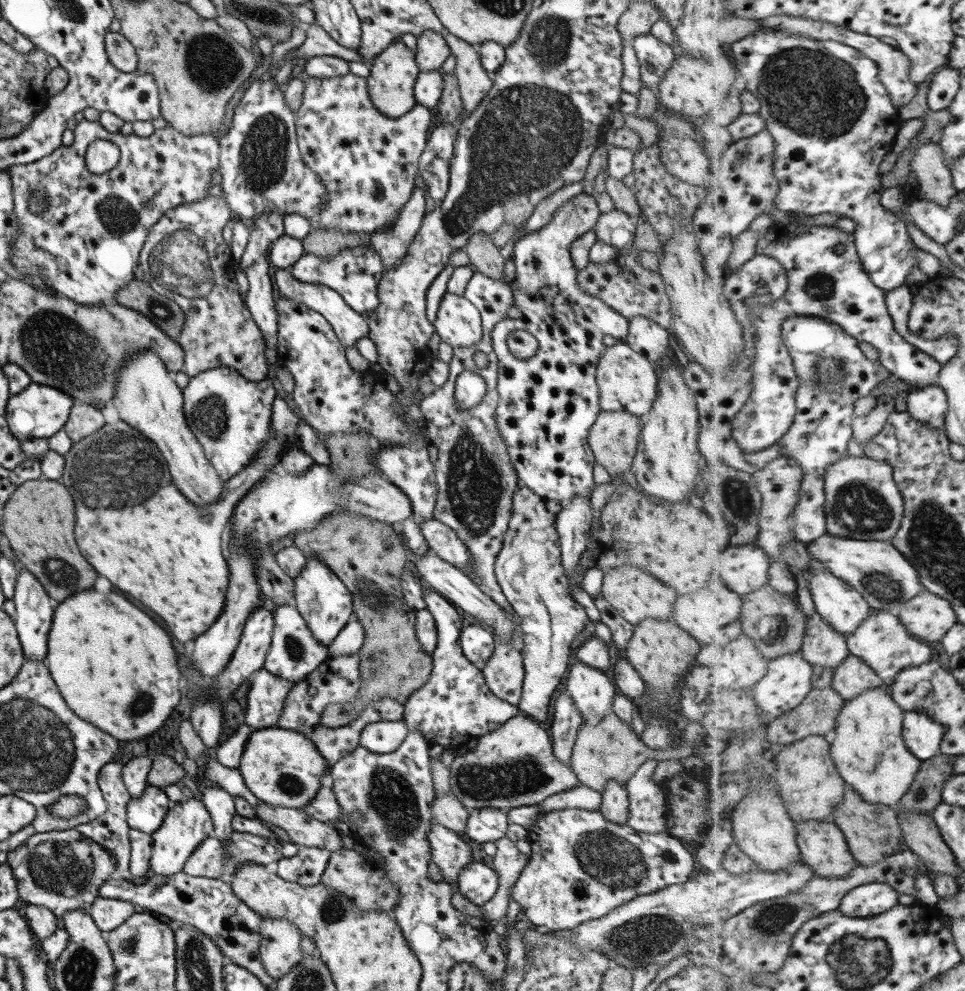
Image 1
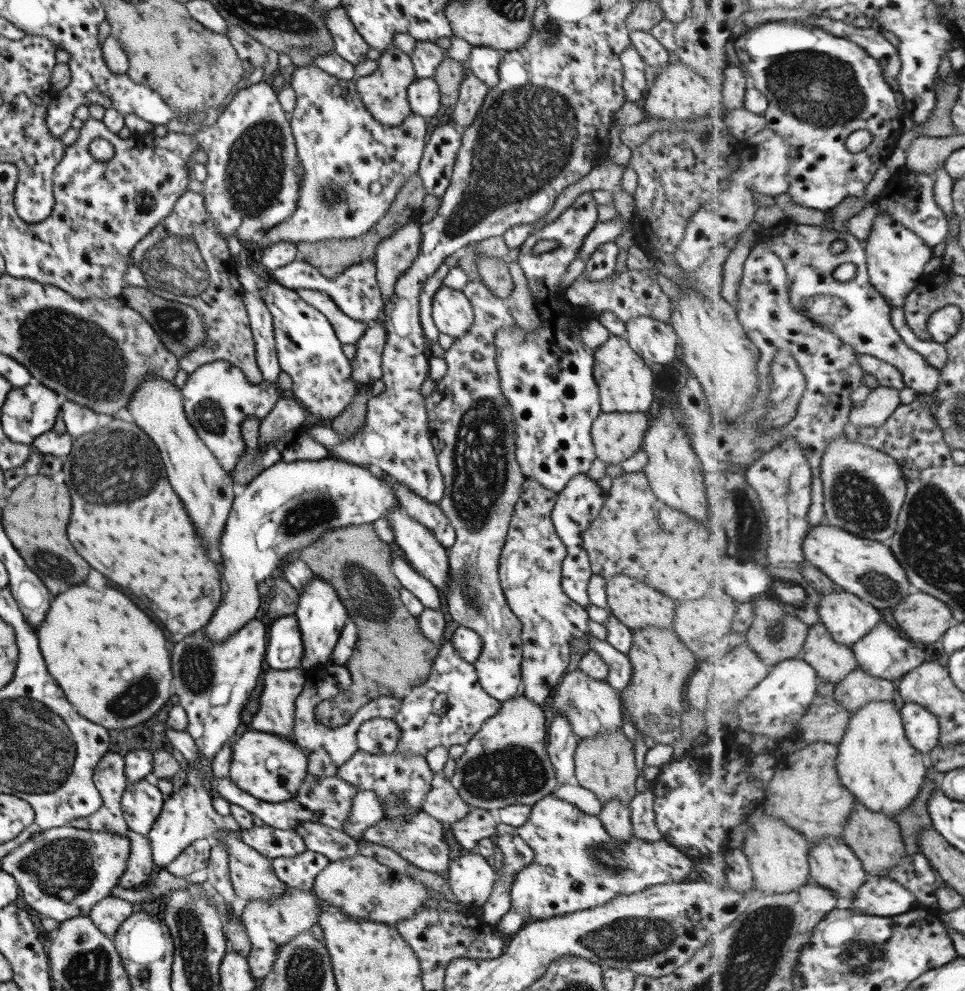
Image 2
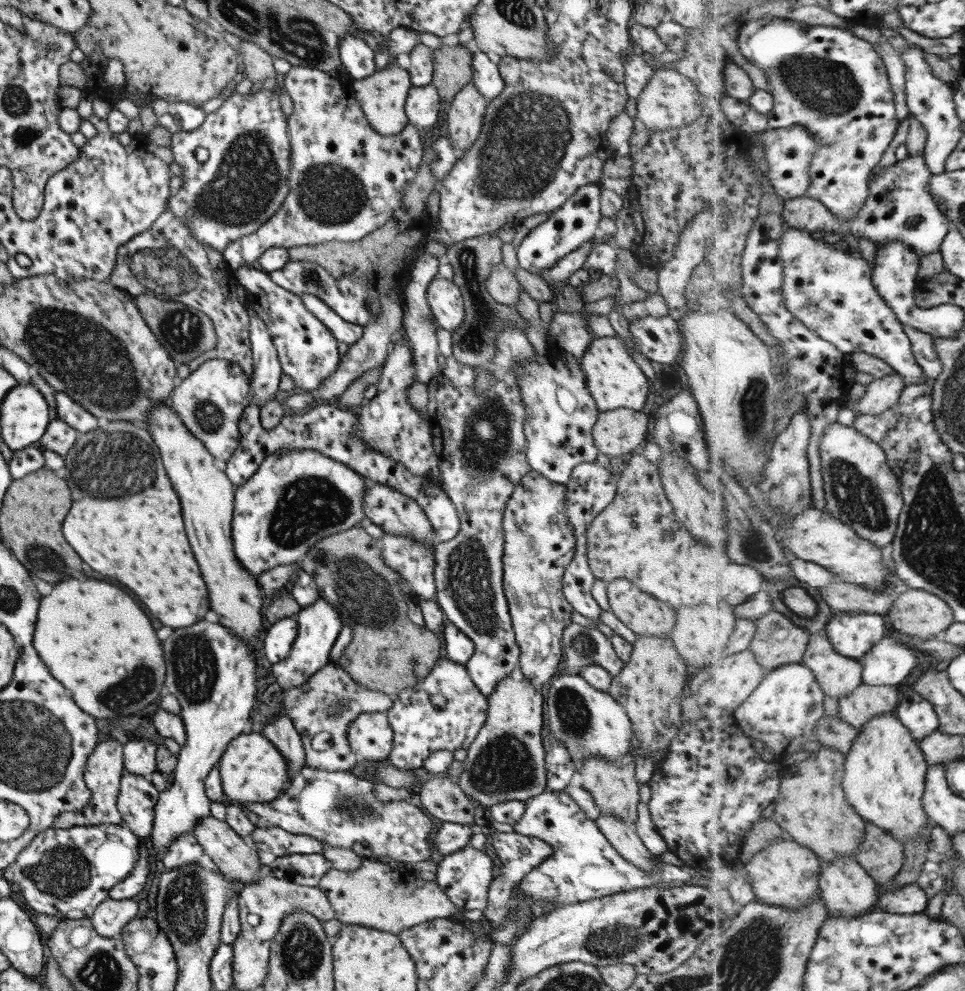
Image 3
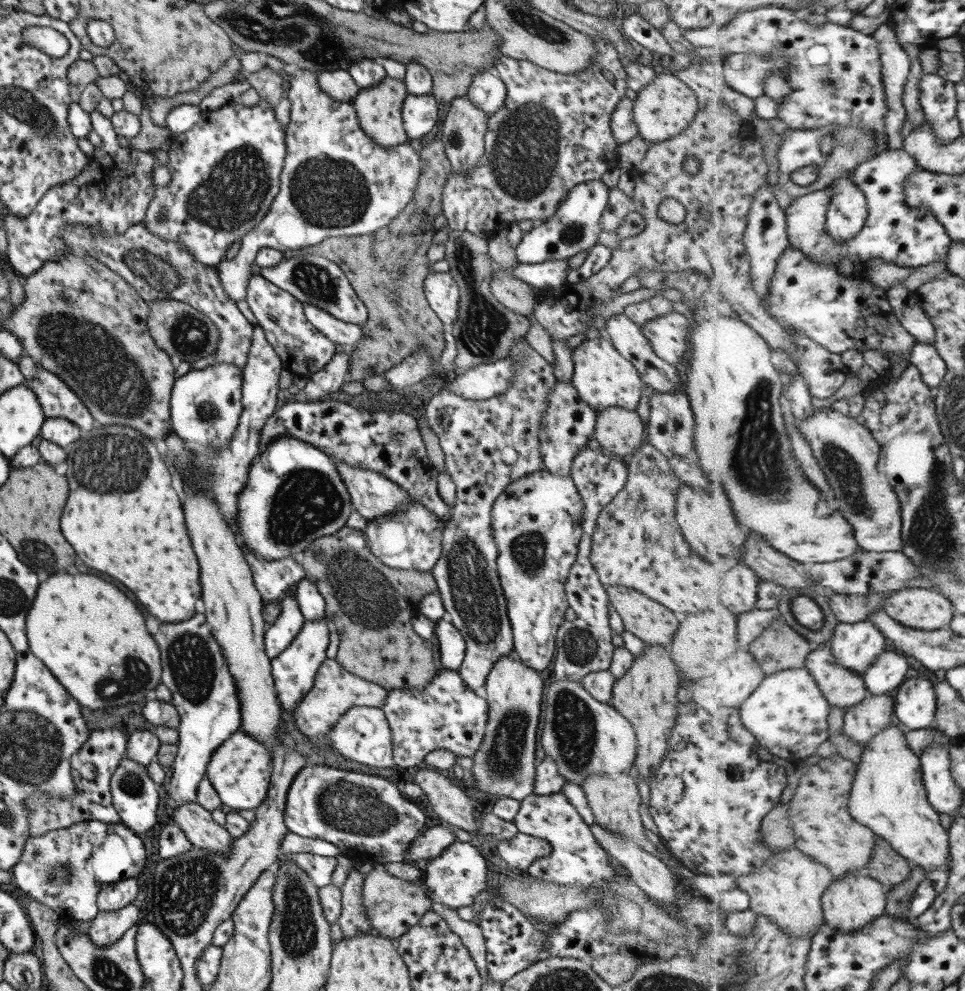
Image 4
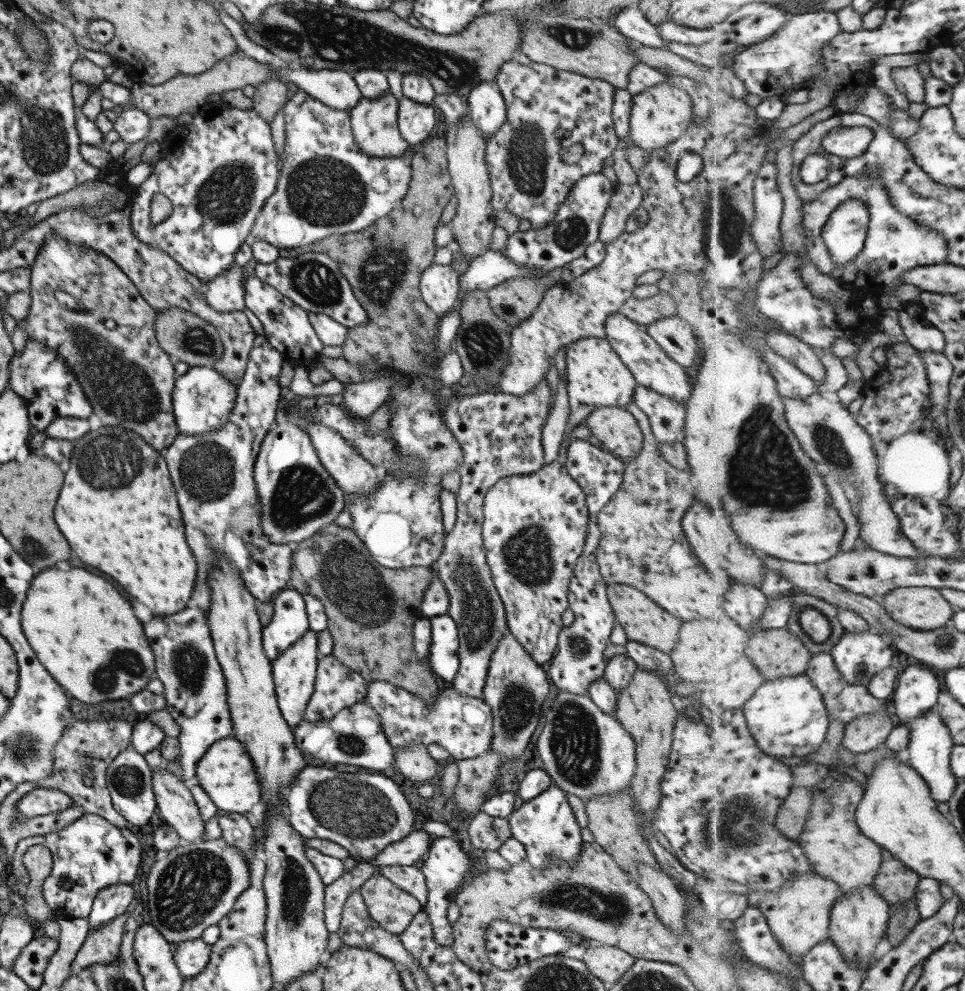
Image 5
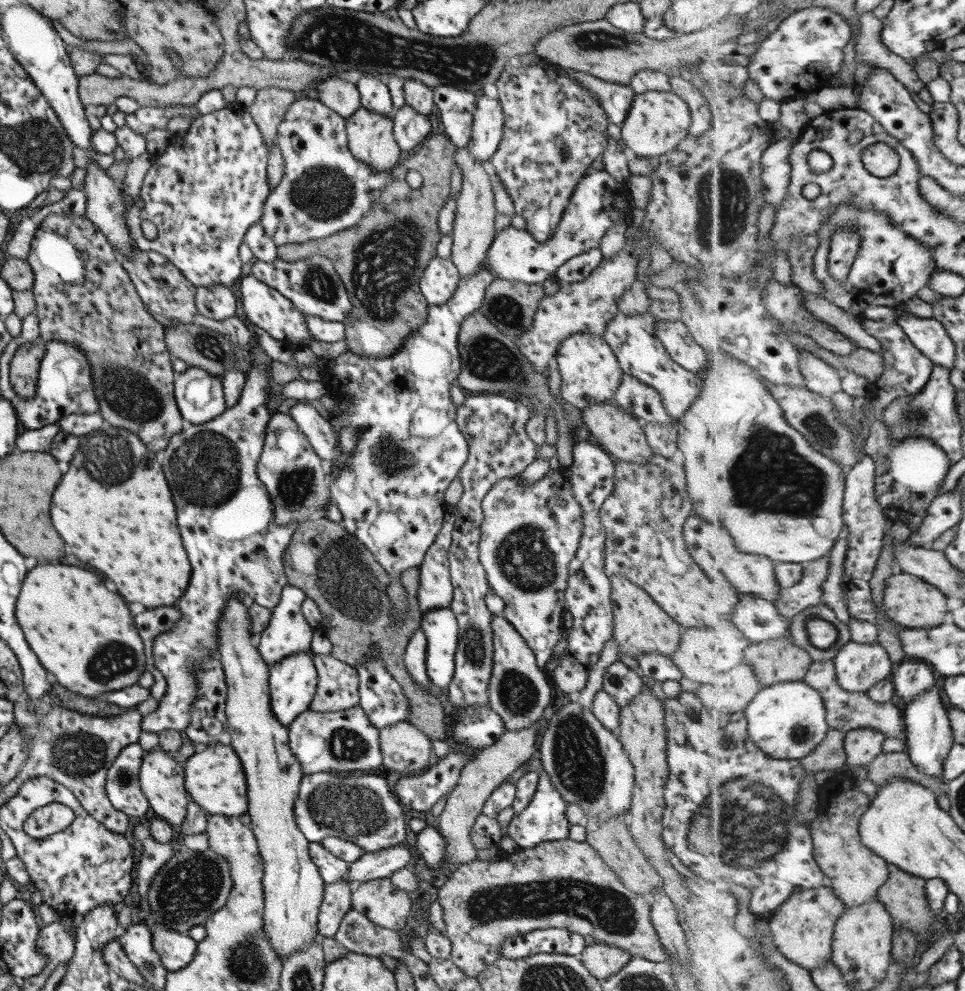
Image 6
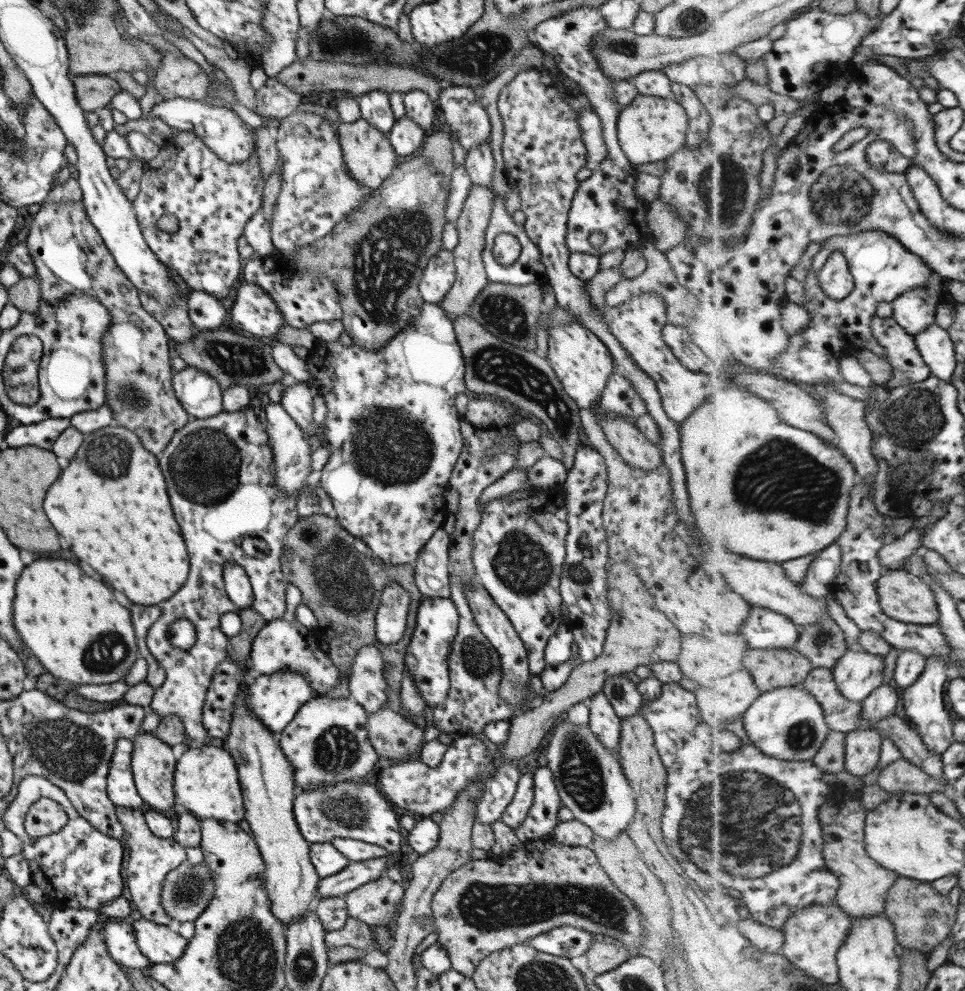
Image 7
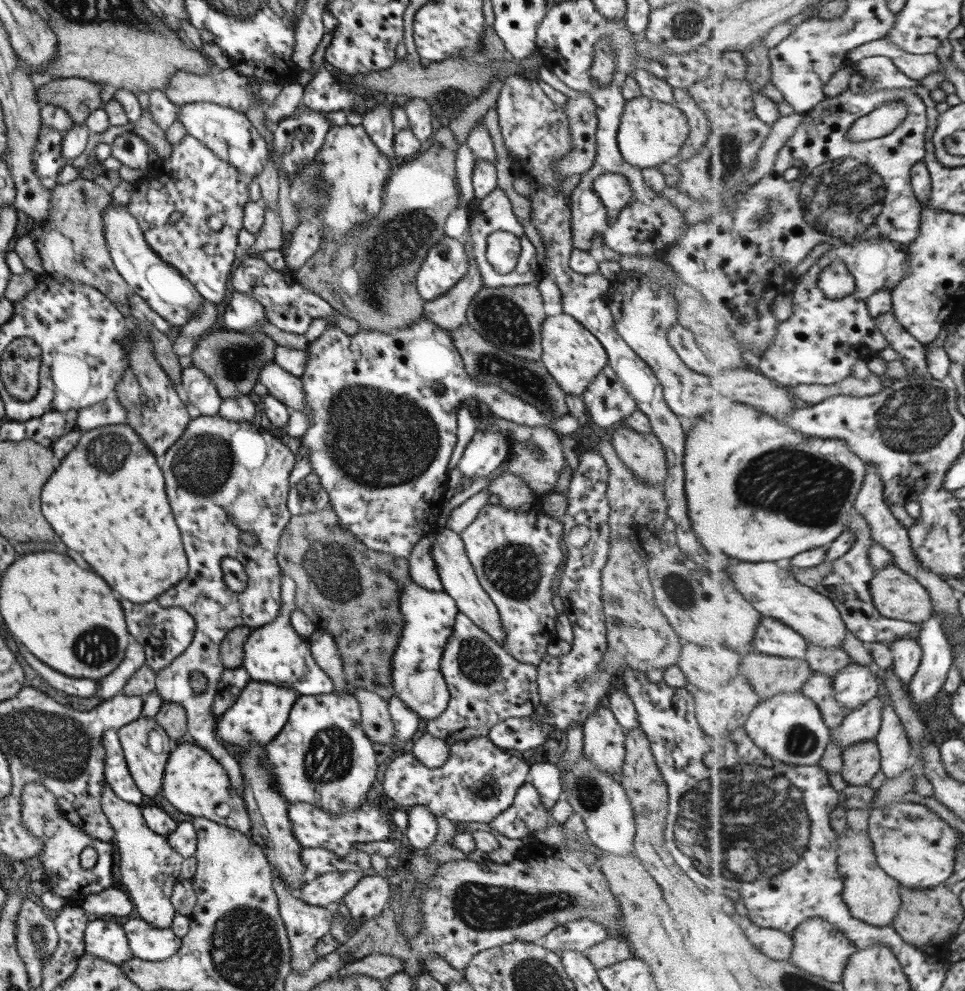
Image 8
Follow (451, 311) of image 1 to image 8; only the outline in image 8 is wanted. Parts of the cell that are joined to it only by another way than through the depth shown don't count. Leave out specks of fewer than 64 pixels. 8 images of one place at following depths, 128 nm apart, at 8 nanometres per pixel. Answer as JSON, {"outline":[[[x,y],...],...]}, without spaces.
{"outline":[[[443,235],[441,241],[427,250],[416,273],[415,290],[424,302],[434,300],[447,293],[467,273],[468,267],[461,239]]]}

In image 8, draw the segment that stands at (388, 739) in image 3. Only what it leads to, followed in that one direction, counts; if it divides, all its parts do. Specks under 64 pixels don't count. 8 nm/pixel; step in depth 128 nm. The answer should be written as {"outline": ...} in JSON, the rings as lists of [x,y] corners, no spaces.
{"outline":[[[349,693],[297,696],[288,713],[287,723],[263,750],[266,755],[265,764],[271,768],[268,770],[270,782],[283,802],[287,805],[305,802],[331,816],[357,810],[365,802],[365,794],[371,788],[377,772],[373,744],[362,732],[359,707]]]}

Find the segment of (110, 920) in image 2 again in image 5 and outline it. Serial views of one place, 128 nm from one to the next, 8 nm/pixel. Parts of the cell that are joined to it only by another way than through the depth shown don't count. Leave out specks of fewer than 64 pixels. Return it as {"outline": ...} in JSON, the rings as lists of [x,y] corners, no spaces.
{"outline":[[[123,912],[123,914],[113,917],[111,922],[97,926],[95,930],[88,932],[83,944],[73,957],[73,961],[69,963],[69,974],[77,974],[83,967],[95,962],[99,964],[115,962],[119,958],[125,919],[127,919],[127,914]]]}

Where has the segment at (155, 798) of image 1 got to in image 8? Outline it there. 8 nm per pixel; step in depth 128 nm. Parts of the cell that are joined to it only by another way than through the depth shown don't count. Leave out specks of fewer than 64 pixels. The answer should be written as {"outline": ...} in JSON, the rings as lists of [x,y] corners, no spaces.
{"outline":[[[107,730],[102,735],[102,746],[105,750],[104,783],[111,787],[119,799],[134,805],[141,805],[141,791],[135,786],[126,768],[123,751],[120,748],[116,730]]]}

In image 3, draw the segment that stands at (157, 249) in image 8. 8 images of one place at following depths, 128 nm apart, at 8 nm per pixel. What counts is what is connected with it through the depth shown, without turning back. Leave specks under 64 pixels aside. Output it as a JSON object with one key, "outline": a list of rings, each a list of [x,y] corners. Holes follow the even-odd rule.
{"outline":[[[261,88],[255,94],[249,92],[227,97],[217,110],[205,115],[195,130],[171,133],[169,146],[173,161],[181,168],[179,178],[183,185],[167,197],[165,208],[190,228],[190,234],[198,244],[211,248],[214,253],[221,254],[229,242],[255,233],[285,199],[287,173],[291,167],[290,144],[277,90]],[[197,148],[207,150],[208,157],[204,162],[196,160]]]}

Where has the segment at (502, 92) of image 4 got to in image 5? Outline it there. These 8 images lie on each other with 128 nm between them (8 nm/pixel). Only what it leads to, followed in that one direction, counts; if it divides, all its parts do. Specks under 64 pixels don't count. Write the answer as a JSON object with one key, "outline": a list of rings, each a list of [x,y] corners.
{"outline":[[[494,81],[479,82],[465,97],[471,122],[487,141],[493,132],[499,131],[505,120],[506,108],[501,92]]]}

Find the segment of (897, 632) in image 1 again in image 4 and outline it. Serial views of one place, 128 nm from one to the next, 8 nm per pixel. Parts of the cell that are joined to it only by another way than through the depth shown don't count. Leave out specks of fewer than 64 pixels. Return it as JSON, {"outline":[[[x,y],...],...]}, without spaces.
{"outline":[[[887,650],[864,675],[870,694],[894,693],[913,674],[907,655]]]}

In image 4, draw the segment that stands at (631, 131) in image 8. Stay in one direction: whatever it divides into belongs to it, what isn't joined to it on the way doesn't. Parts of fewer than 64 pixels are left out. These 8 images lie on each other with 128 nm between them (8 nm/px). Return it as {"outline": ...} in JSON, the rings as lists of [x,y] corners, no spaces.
{"outline":[[[660,71],[649,84],[636,92],[635,100],[632,102],[633,122],[637,128],[637,135],[647,144],[663,142],[679,134],[691,124],[698,109],[693,91],[673,73],[663,74]]]}

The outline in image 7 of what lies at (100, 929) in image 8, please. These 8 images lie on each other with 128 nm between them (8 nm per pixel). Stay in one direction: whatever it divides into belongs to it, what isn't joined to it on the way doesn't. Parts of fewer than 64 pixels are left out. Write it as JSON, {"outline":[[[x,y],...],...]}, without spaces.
{"outline":[[[111,919],[103,925],[101,932],[103,932],[101,933],[103,944],[107,946],[107,954],[110,954],[115,964],[139,970],[153,965],[139,952],[131,924]]]}

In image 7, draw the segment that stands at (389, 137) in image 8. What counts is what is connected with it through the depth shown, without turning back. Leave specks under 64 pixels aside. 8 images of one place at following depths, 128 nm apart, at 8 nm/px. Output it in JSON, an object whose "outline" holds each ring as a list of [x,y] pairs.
{"outline":[[[371,90],[357,97],[360,117],[369,122],[375,130],[387,134],[394,123],[394,116],[388,101],[388,94],[381,90]]]}

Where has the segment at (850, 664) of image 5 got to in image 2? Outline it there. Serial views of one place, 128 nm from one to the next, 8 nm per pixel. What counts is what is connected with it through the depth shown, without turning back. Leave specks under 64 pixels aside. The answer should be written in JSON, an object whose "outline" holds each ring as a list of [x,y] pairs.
{"outline":[[[841,586],[833,594],[821,594],[819,613],[821,613],[823,624],[827,626],[834,636],[835,642],[842,643],[851,648],[857,645],[867,634],[877,629],[882,624],[881,620],[883,620],[878,607],[859,598],[857,594],[844,590]]]}

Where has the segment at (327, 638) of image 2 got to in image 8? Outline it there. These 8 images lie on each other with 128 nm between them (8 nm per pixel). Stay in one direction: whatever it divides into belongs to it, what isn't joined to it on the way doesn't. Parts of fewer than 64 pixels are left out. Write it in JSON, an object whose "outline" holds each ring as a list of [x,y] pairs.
{"outline":[[[249,681],[235,699],[235,703],[227,708],[227,711],[216,718],[214,724],[214,735],[225,748],[232,753],[242,747],[251,744],[258,746],[267,745],[287,723],[288,713],[299,694],[293,690],[267,684],[267,682]]]}

